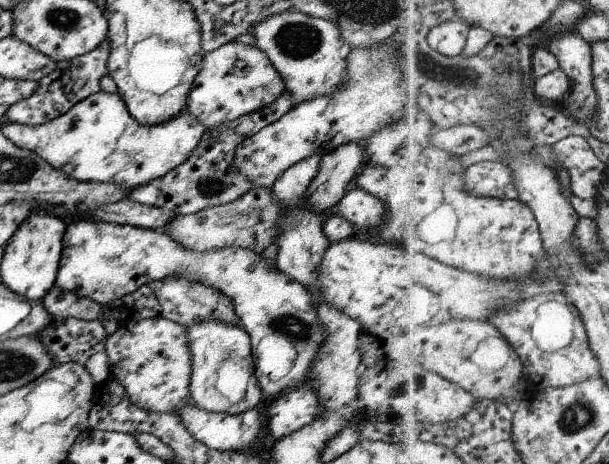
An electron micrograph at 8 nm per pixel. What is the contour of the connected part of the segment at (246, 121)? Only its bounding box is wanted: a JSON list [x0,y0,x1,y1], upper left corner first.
[126,90,293,215]

